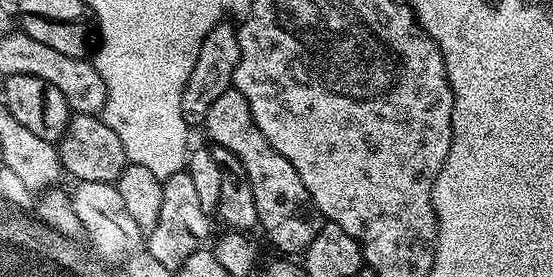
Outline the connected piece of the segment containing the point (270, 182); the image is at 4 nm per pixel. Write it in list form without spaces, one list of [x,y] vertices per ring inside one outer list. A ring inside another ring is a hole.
[[[232,89],[223,92],[215,101],[215,105],[211,105],[211,109],[207,109],[203,126],[205,126],[206,133],[213,138],[212,142],[216,146],[231,149],[231,153],[235,153],[235,157],[239,157],[239,165],[243,165],[243,169],[247,169],[247,177],[251,181],[251,193],[255,193],[255,209],[260,230],[265,230],[266,237],[279,250],[289,254],[286,256],[293,257],[296,251],[297,254],[306,251],[311,245],[311,241],[315,241],[315,233],[319,233],[321,228],[323,222],[321,210],[315,205],[311,193],[307,193],[307,185],[303,185],[299,173],[295,173],[295,165],[291,165],[291,161],[287,161],[287,157],[280,155],[267,141],[267,137],[263,137],[259,125],[255,125],[255,117],[251,117],[247,97],[243,97],[243,93]]]

